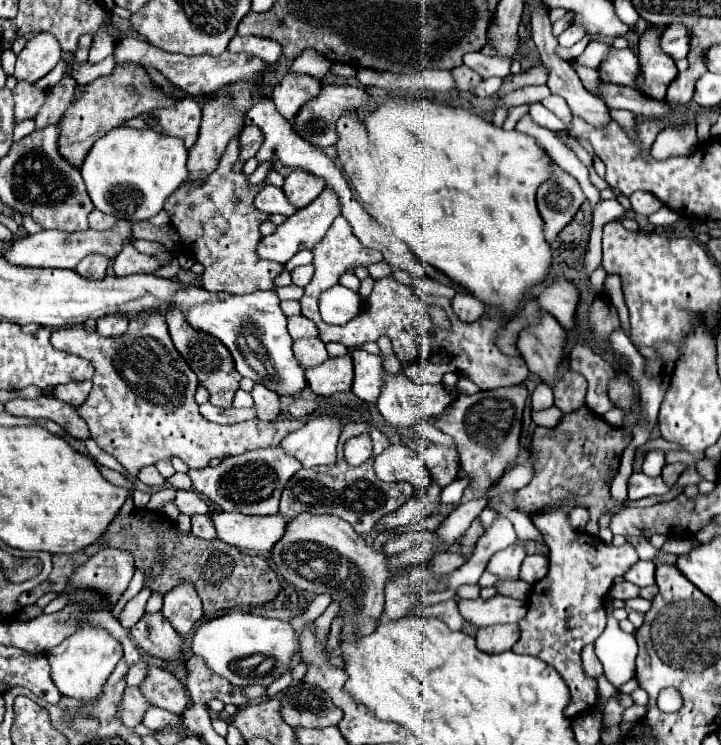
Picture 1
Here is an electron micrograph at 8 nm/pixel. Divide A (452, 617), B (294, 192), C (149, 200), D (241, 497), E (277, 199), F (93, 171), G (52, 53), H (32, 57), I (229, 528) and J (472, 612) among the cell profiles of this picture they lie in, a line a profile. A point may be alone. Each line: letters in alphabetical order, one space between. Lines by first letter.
A
B
C F
D
E
G H
I
J

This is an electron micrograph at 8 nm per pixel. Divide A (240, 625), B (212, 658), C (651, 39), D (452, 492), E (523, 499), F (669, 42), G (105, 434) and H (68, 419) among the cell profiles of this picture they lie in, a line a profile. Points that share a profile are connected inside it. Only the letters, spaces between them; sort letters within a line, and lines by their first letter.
A B
C
D
E
F
G
H

